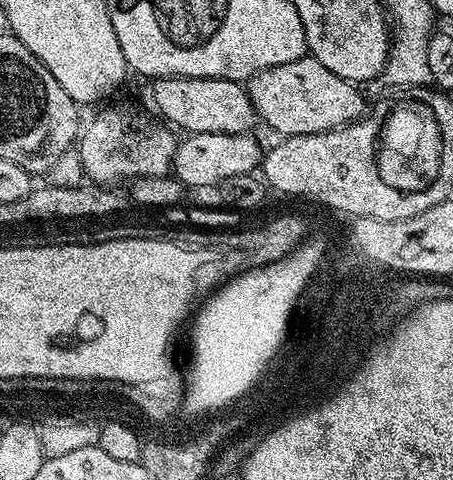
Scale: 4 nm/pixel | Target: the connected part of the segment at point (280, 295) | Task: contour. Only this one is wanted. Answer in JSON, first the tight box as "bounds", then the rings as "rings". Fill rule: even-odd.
{"bounds":[181,229,323,425],"rings":[[[319,229],[306,234],[299,245],[281,260],[271,262],[261,267],[252,267],[246,272],[230,278],[221,285],[215,293],[210,294],[204,303],[196,310],[191,331],[191,365],[187,373],[185,393],[183,395],[183,409],[181,421],[185,425],[191,425],[203,415],[215,415],[222,412],[223,408],[239,400],[254,384],[262,380],[265,364],[272,358],[272,352],[285,323],[285,311],[289,311],[289,305],[305,279],[313,273],[313,269],[319,263],[323,251],[323,237],[319,237]]]}

